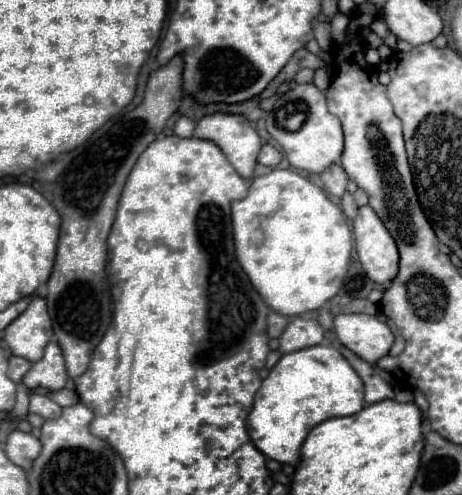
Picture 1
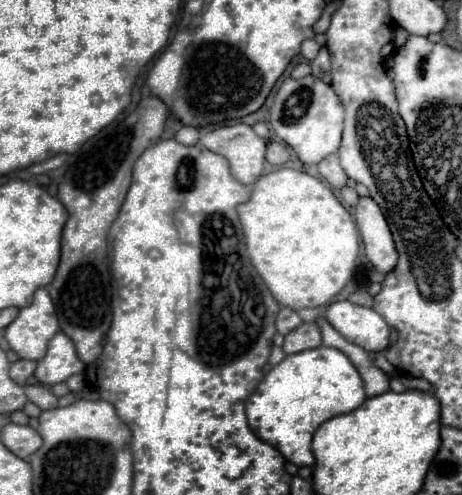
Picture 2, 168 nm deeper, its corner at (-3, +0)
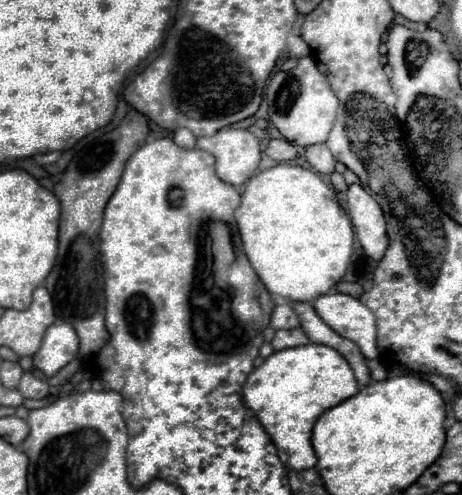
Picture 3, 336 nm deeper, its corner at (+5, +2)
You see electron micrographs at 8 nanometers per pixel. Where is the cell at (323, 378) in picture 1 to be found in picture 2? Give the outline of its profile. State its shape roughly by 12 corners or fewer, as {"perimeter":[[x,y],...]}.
{"perimeter":[[336,348],[276,364],[246,400],[252,432],[312,466],[316,428],[364,382]]}

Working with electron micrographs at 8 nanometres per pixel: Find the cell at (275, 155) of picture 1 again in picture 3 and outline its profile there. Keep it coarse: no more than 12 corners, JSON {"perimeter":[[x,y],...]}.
{"perimeter":[[272,138],[266,154],[272,160],[288,162],[298,152],[294,144],[282,138]]}

